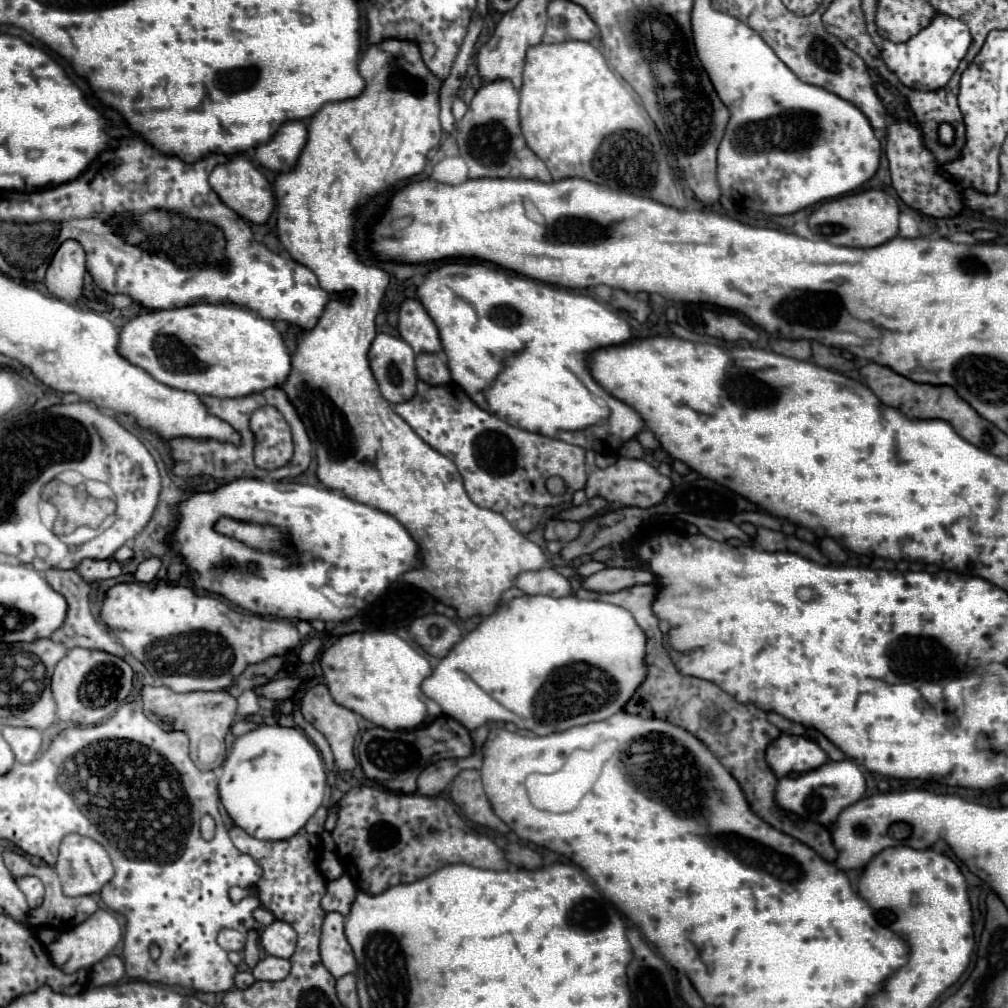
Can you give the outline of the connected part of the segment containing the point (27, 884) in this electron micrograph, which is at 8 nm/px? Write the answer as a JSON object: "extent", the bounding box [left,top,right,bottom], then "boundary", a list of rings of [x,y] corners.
{"extent":[18,877,44,907],"boundary":[[[24,877],[18,881],[20,891],[26,895],[26,901],[30,907],[38,907],[44,899],[44,885],[38,877]]]}

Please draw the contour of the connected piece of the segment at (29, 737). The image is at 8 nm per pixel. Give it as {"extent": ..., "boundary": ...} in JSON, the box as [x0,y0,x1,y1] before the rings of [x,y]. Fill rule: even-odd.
{"extent":[2,727,42,763],"boundary":[[[2,727],[2,735],[12,747],[18,763],[30,763],[36,759],[42,747],[42,733],[30,727]]]}

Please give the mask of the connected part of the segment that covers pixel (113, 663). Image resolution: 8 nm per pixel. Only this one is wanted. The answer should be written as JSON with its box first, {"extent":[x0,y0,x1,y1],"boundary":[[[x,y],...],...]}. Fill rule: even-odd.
{"extent":[52,649,132,725],"boundary":[[[70,649],[54,669],[52,695],[58,707],[58,719],[76,725],[94,725],[106,719],[132,691],[132,667],[112,653],[96,649]]]}

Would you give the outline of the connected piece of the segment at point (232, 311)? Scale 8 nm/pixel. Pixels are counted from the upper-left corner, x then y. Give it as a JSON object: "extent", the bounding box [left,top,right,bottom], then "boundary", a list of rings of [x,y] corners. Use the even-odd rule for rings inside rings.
{"extent":[118,303,290,397],"boundary":[[[196,303],[138,315],[120,329],[118,353],[168,387],[212,397],[244,397],[278,387],[290,373],[290,351],[272,321],[231,303]],[[182,349],[194,357],[182,359]]]}

